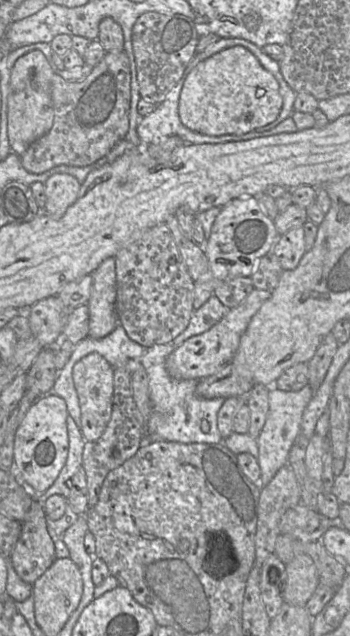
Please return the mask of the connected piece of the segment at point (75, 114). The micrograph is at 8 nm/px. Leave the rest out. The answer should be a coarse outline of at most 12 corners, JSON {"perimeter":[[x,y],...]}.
{"perimeter":[[106,52],[82,81],[54,73],[54,122],[30,173],[98,163],[125,139],[131,73]]}

